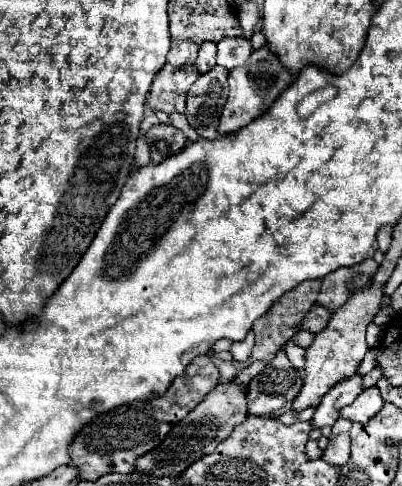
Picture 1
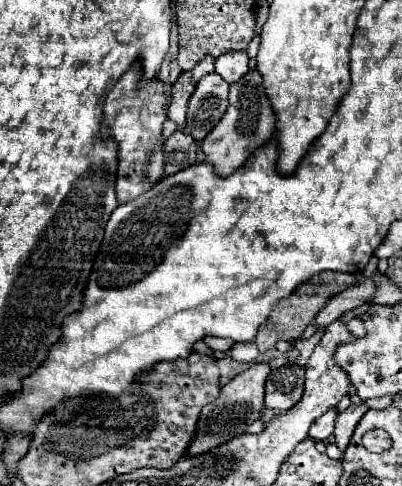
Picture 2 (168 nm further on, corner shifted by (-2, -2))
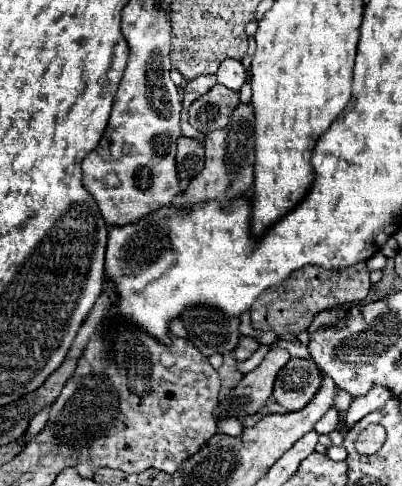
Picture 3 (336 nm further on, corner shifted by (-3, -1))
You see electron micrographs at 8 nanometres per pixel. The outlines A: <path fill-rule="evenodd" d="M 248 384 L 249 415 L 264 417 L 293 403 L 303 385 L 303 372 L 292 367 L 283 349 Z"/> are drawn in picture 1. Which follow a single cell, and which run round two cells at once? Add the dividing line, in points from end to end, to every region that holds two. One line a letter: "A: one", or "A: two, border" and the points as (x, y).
A: one

